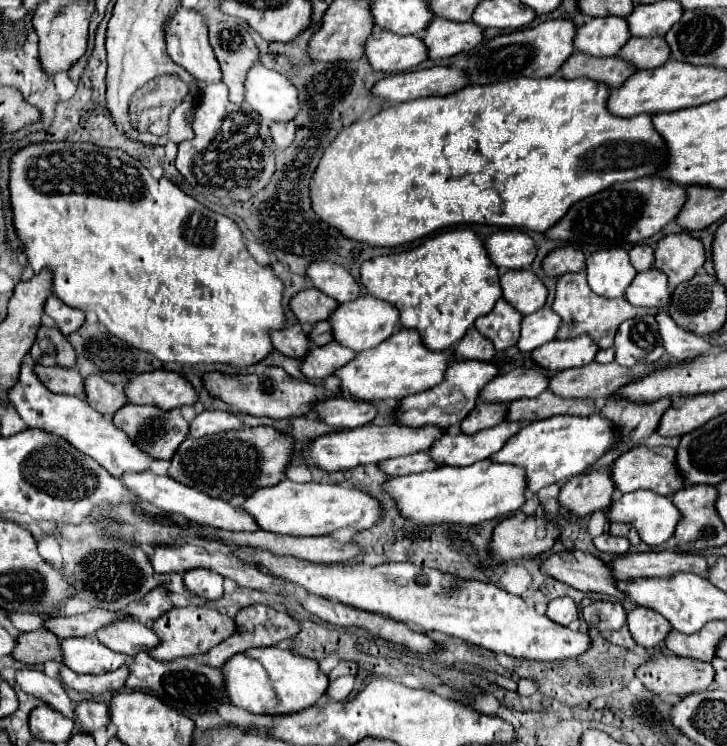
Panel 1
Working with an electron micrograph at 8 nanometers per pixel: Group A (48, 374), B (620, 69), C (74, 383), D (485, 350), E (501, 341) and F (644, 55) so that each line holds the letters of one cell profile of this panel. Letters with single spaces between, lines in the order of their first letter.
A C
B
D
E
F

